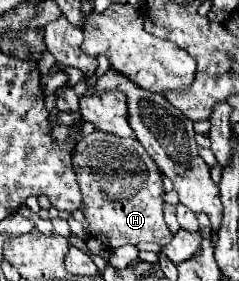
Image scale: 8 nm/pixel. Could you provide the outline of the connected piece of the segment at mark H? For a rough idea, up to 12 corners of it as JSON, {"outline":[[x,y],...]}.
{"outline":[[82,136],[72,166],[106,248],[166,246],[162,172],[136,138]]}

